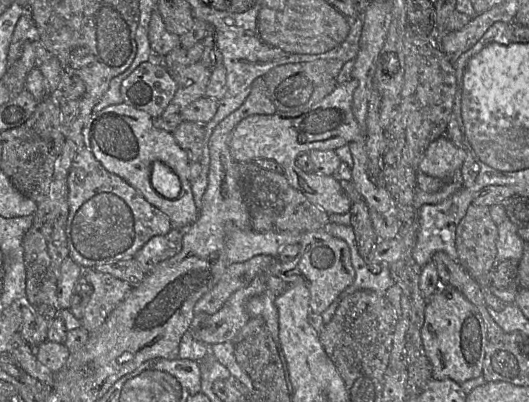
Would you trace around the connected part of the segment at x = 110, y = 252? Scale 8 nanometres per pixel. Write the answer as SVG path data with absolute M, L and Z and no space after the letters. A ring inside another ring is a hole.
M87 149L81 150L73 159L67 177L67 185L69 214L65 234L69 257L83 269L134 258L135 254L151 238L165 235L172 228L171 220L165 213L150 204L121 177L107 171Z

